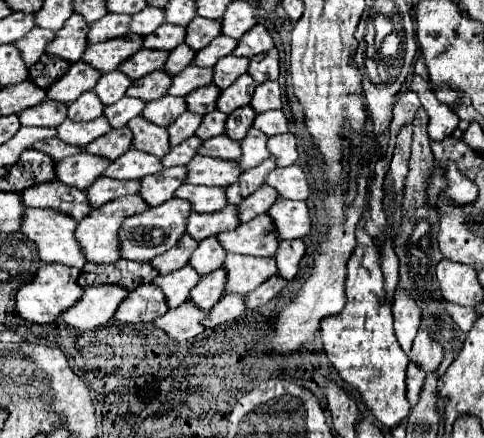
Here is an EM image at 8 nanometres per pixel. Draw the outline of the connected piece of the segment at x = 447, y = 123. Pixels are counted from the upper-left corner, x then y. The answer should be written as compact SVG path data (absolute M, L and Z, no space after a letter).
M414 75L412 81L410 81L410 89L420 97L422 107L426 109L426 113L430 117L430 123L428 123L428 135L430 135L430 139L442 141L442 137L452 135L452 131L458 127L460 119L458 119L458 115L448 105L442 105L436 99L436 95L430 89L428 81L422 79L420 75Z

